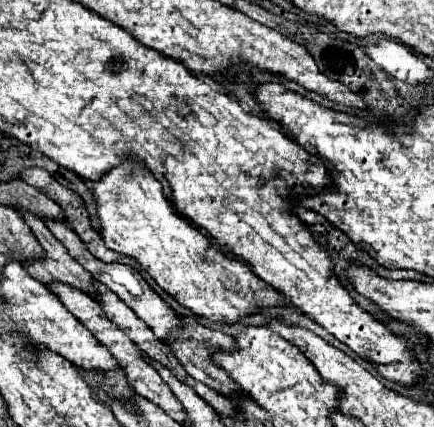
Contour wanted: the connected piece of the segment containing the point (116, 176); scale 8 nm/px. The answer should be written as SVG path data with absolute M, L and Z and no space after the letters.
M127 159L121 167L111 169L111 173L87 185L97 199L97 215L105 245L121 255L137 259L165 293L195 315L233 325L261 309L287 305L277 289L261 281L241 261L227 259L187 219L175 213L161 185L157 185L155 177L135 159Z

